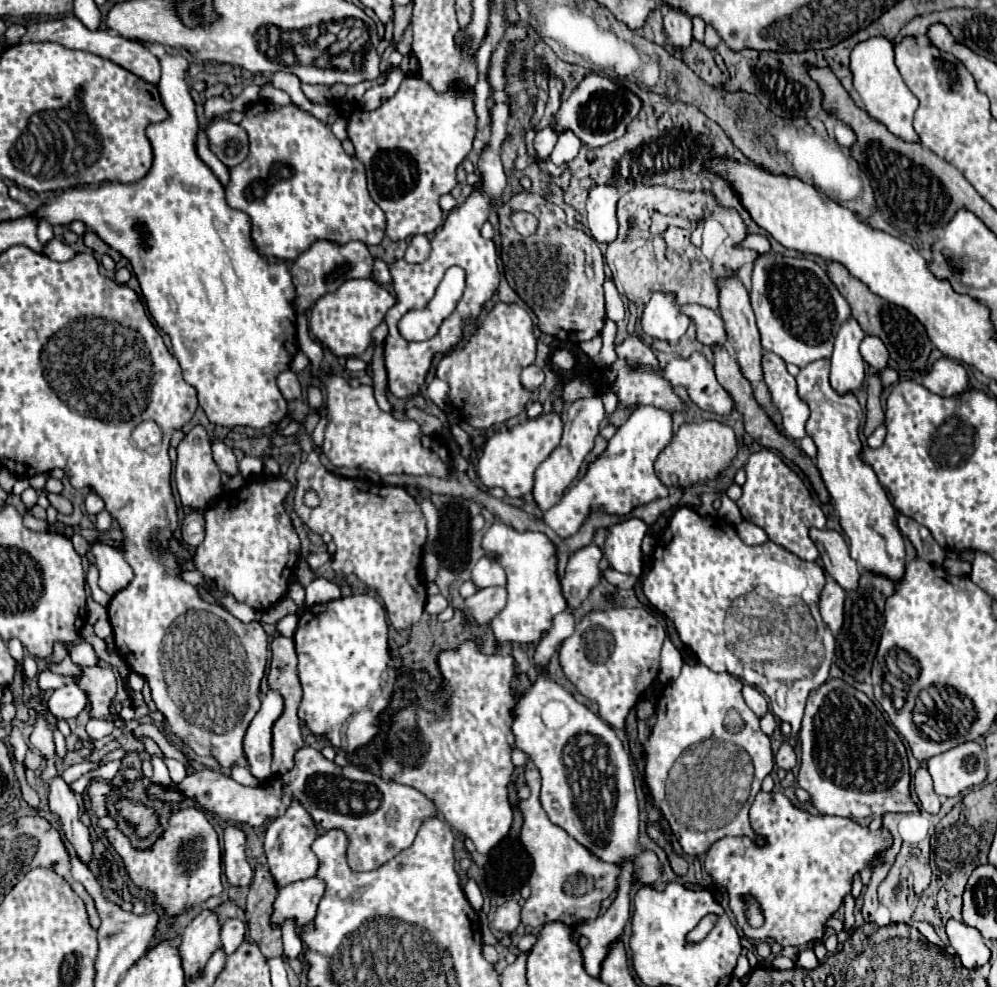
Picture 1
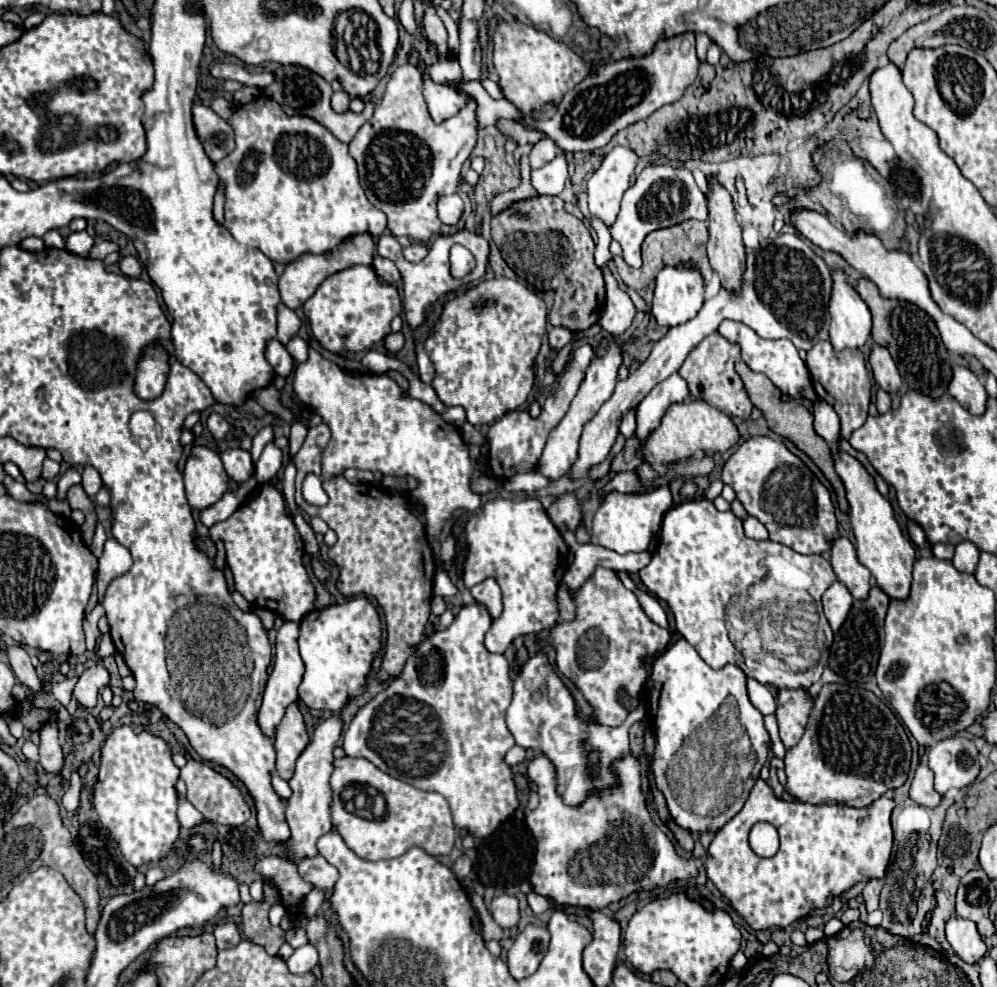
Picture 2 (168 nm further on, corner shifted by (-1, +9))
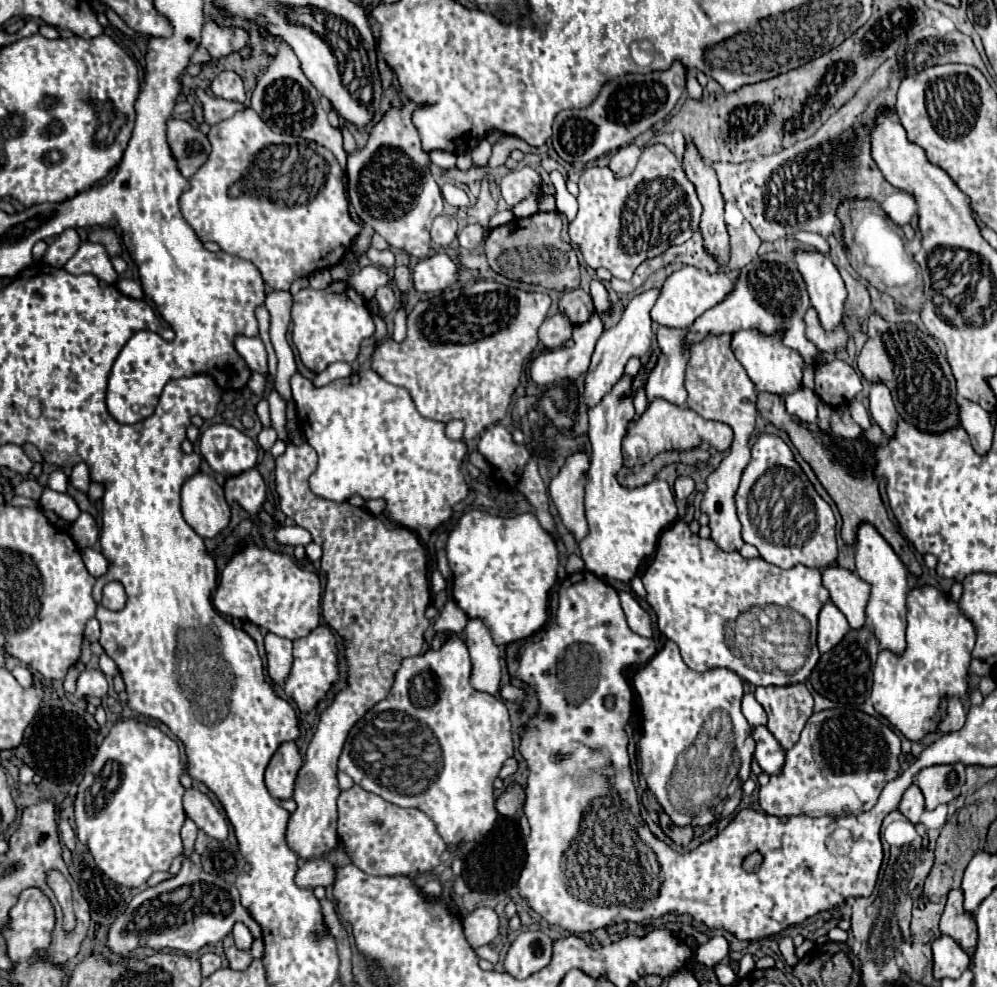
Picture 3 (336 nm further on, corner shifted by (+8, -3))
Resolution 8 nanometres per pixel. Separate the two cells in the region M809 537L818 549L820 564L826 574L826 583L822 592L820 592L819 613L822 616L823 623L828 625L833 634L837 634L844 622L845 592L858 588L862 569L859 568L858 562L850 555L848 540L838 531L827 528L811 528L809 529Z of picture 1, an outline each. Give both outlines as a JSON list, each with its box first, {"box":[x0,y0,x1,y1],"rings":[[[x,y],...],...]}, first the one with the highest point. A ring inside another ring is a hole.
[{"box":[809,528,862,592],"rings":[[[811,528],[809,537],[818,549],[826,577],[834,578],[845,592],[857,589],[862,569],[850,555],[845,536],[832,529]]]},{"box":[819,577,845,634],"rings":[[[826,577],[826,583],[820,592],[819,613],[823,623],[828,625],[833,634],[840,632],[844,622],[845,589],[834,578]]]}]

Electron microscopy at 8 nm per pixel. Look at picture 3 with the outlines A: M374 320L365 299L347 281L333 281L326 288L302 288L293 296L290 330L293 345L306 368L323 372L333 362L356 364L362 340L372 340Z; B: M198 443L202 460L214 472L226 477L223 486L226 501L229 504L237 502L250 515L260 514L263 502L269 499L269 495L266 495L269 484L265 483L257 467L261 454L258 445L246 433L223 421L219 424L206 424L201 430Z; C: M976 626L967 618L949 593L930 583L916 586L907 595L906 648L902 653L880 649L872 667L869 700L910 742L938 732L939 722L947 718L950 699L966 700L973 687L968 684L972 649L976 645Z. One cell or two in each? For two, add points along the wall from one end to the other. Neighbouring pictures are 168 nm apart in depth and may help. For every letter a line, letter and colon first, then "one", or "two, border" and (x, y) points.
A: one
B: two, border (256, 465), (254, 464), (248, 469), (226, 477)
C: one

